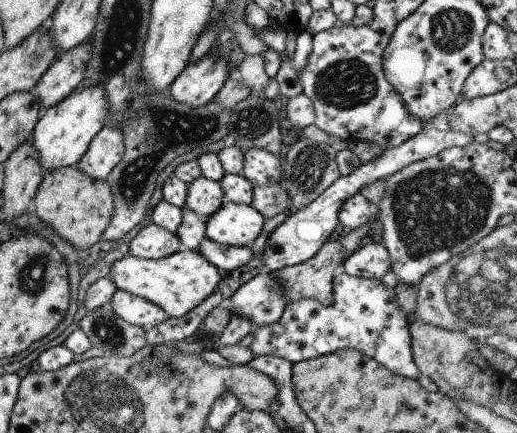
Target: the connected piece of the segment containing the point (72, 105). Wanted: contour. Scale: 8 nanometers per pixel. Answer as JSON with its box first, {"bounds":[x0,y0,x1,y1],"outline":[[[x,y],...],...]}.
{"bounds":[30,87,108,171],"outline":[[[80,87],[62,101],[42,110],[30,135],[32,147],[38,153],[38,163],[46,171],[75,164],[86,153],[90,140],[106,126],[108,103],[100,87]]]}

